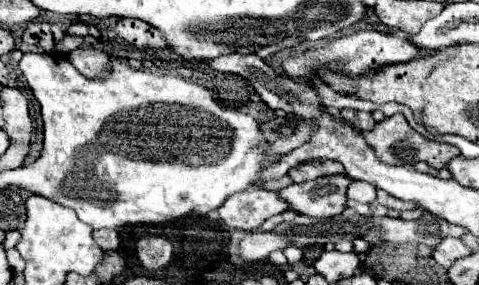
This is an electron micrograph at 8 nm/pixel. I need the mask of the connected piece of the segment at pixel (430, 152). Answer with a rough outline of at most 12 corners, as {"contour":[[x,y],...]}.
{"contour":[[401,113],[353,127],[389,165],[443,169],[457,147],[411,129]]}

